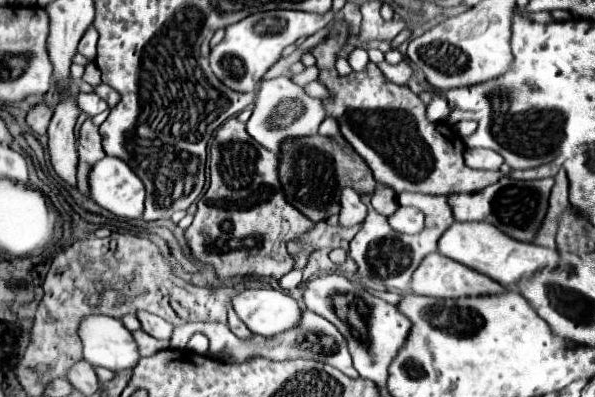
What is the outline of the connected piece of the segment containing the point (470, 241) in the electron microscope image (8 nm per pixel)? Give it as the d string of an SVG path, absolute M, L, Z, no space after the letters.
M454 222L444 236L438 242L438 252L444 254L446 258L452 258L456 262L466 264L468 268L490 276L492 280L504 284L504 286L514 286L540 270L556 270L562 268L562 260L558 250L550 250L538 244L524 244L516 242L510 236L504 236L504 232L492 228L492 224L460 224Z

